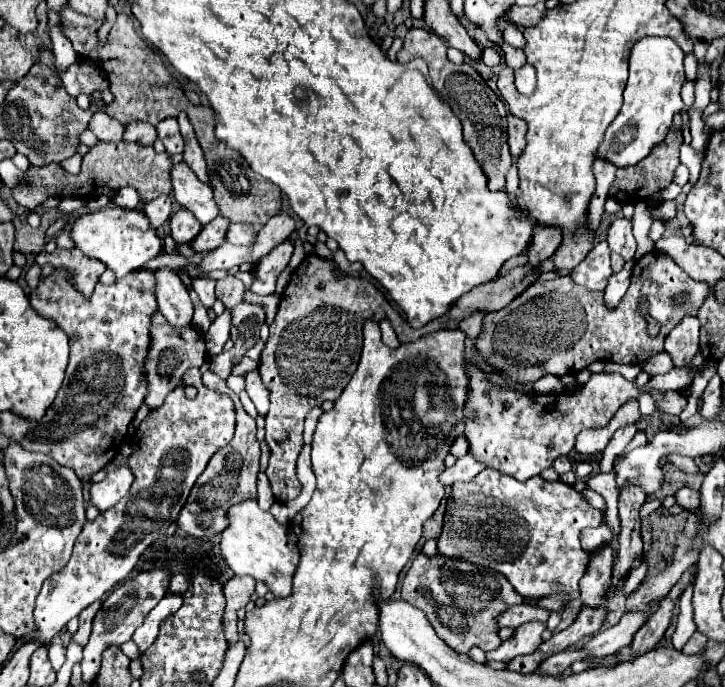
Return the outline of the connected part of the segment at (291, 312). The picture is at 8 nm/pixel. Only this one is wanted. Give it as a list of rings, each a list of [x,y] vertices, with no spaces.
[[[316,254],[304,258],[304,262],[292,272],[290,284],[282,294],[278,314],[270,324],[270,338],[260,356],[258,372],[264,386],[270,390],[270,410],[266,414],[266,442],[272,450],[266,476],[270,480],[276,500],[288,502],[300,494],[300,482],[296,476],[296,458],[304,446],[302,430],[304,416],[310,408],[322,406],[326,400],[336,400],[354,376],[360,348],[362,326],[366,320],[390,320],[400,342],[416,342],[420,336],[448,328],[456,330],[458,324],[474,312],[496,312],[520,296],[528,286],[538,280],[538,264],[516,266],[506,276],[500,276],[488,284],[476,286],[452,306],[448,314],[428,322],[424,328],[414,330],[406,320],[390,306],[382,292],[364,278],[336,278],[332,272],[332,260],[322,260]]]

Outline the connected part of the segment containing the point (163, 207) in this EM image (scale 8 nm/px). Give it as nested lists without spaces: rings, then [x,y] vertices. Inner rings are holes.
[[[166,195],[159,196],[145,204],[143,212],[148,216],[152,226],[159,228],[173,214],[171,199]]]

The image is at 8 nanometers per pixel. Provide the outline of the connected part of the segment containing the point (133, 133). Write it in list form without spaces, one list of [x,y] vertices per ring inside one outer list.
[[[128,124],[124,132],[124,142],[140,142],[152,146],[156,140],[156,128],[152,124]]]

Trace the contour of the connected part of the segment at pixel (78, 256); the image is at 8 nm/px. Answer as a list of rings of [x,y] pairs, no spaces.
[[[74,248],[74,250],[56,250],[52,254],[40,252],[36,256],[36,262],[40,266],[50,264],[52,268],[68,268],[68,270],[72,270],[76,288],[84,296],[92,294],[92,288],[96,286],[100,274],[106,270],[106,266],[100,260],[92,260],[90,256],[84,256],[84,252],[80,252],[78,248]]]

